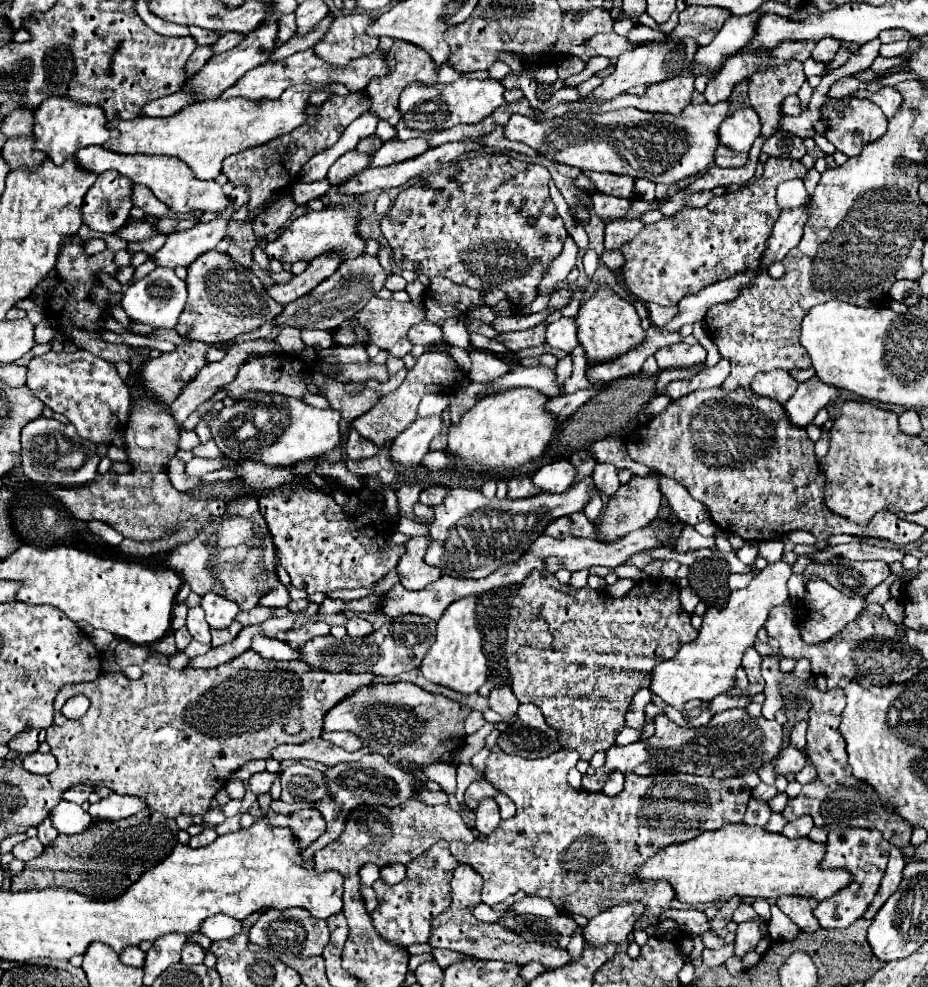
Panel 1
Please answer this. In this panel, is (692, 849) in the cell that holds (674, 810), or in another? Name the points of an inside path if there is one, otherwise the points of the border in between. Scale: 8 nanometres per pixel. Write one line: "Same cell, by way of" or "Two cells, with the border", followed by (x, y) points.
Two cells, with the border (641, 867), (651, 856), (667, 848), (669, 844), (693, 839), (703, 832), (718, 830), (725, 826), (725, 824), (740, 823)

